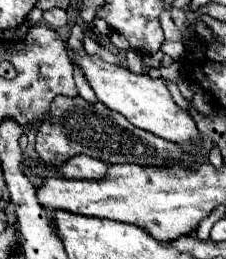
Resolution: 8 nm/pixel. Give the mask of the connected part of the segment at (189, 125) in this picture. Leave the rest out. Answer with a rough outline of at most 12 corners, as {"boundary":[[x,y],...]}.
{"boundary":[[84,50],[72,64],[98,100],[170,142],[198,142],[166,82]]}

